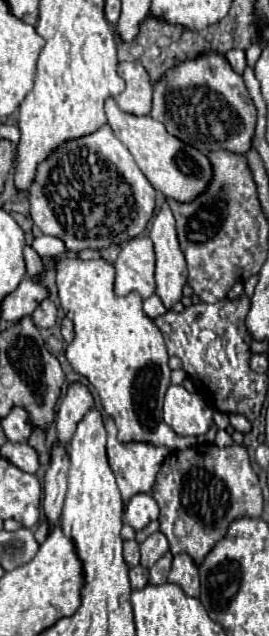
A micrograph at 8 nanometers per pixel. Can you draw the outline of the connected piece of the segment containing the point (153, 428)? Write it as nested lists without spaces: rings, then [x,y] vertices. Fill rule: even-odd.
[[[48,258],[48,262],[54,262],[56,268],[56,286],[58,286],[58,298],[60,306],[66,314],[66,318],[74,324],[74,340],[66,348],[66,358],[70,366],[86,376],[90,384],[94,384],[104,410],[114,418],[118,426],[118,440],[146,440],[154,446],[168,446],[172,450],[190,448],[196,444],[196,438],[184,438],[178,436],[170,426],[162,420],[162,400],[166,394],[166,388],[170,386],[170,368],[168,368],[168,354],[166,344],[160,328],[152,318],[148,318],[142,310],[142,298],[138,292],[130,292],[126,296],[114,294],[114,264],[100,260],[80,260],[76,258]]]

